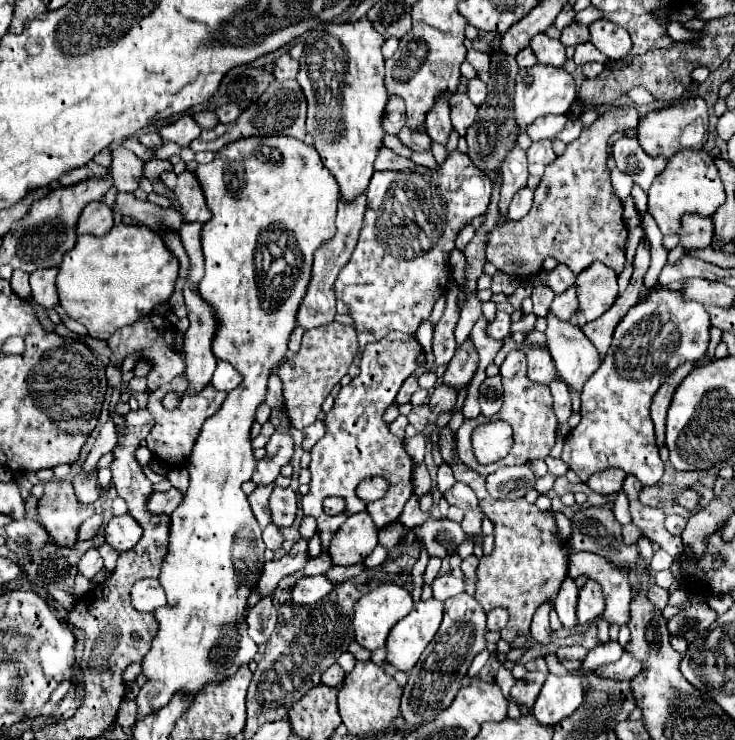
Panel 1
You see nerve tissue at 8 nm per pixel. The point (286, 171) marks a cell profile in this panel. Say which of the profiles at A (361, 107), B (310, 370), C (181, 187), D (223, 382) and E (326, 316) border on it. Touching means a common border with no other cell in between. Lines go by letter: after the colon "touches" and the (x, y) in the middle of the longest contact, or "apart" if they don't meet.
A: touches (328, 170)
B: touches (283, 362)
C: touches (203, 198)
D: touches (238, 372)
E: touches (313, 260)

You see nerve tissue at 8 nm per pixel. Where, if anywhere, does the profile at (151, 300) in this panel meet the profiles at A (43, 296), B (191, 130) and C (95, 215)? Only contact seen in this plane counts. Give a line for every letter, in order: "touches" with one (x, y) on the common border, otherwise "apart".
A: touches (56, 287)
B: apart
C: touches (96, 235)

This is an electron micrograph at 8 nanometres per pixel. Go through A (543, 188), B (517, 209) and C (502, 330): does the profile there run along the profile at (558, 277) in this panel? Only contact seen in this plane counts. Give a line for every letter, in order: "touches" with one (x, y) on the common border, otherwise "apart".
A: touches (568, 268)
B: apart
C: apart

